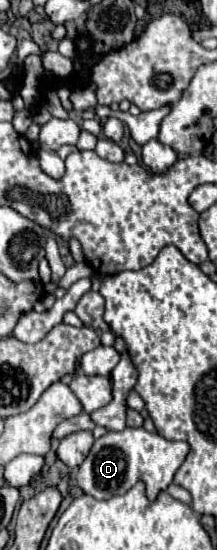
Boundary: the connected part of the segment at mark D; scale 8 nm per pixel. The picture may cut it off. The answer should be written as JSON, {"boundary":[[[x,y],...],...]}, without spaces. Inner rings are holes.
{"boundary":[[[125,427],[119,433],[107,431],[103,437],[95,439],[89,455],[79,465],[77,485],[95,499],[109,499],[127,493],[135,481],[143,481],[147,485],[147,497],[153,501],[173,481],[187,453],[189,445],[185,441],[169,441],[157,433],[147,433],[143,427]]]}

